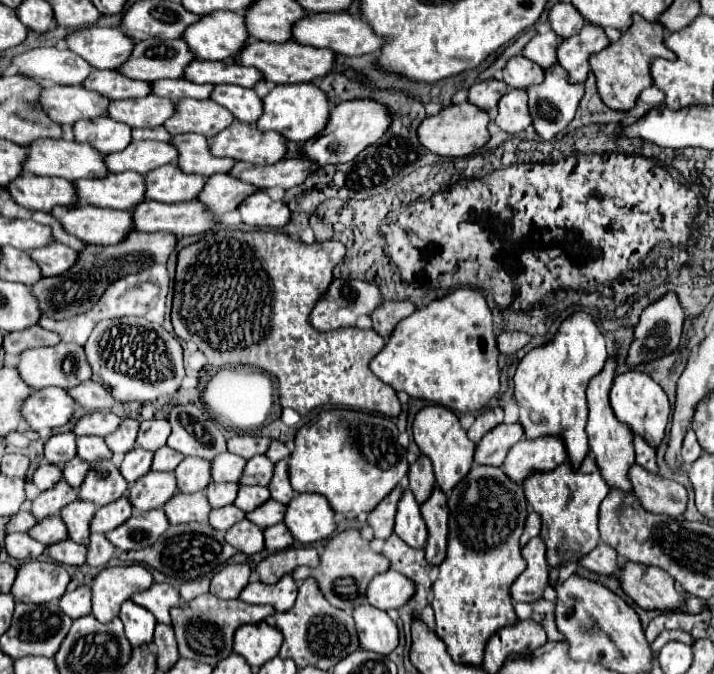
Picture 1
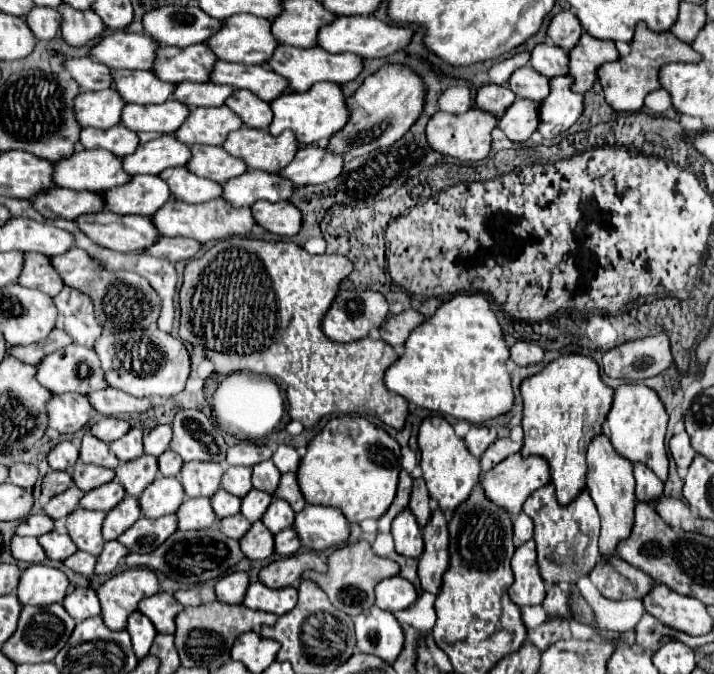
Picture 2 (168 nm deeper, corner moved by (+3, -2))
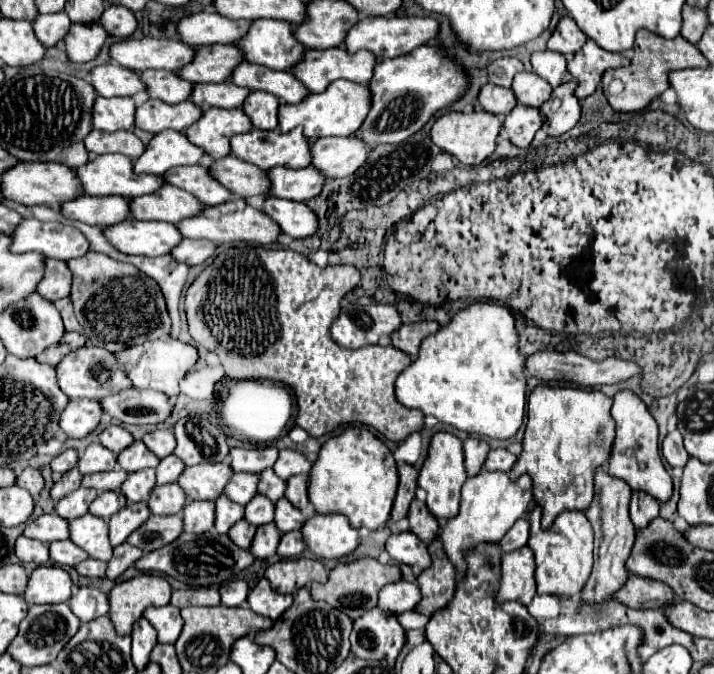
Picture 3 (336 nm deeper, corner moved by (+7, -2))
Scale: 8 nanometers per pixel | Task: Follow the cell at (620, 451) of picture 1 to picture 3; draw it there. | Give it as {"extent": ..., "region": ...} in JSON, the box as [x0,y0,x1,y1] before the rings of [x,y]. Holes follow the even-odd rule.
{"extent":[582,466,636,602],"region":[[[604,466],[596,468],[594,472],[594,498],[586,510],[588,520],[592,522],[596,540],[594,540],[594,568],[592,574],[582,590],[584,602],[604,602],[608,600],[628,578],[628,570],[624,568],[624,562],[632,550],[636,528],[632,526],[630,514],[630,486],[626,482],[620,482],[620,478],[612,478]]]}

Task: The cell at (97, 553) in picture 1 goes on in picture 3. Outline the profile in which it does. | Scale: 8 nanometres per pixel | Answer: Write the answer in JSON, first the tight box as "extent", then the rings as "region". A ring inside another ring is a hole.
{"extent":[106,542,142,580],"region":[[[128,542],[116,546],[114,552],[112,552],[112,558],[110,558],[110,562],[108,562],[108,568],[106,568],[106,578],[116,580],[116,578],[118,578],[128,566],[132,566],[140,556],[142,556],[142,552],[140,552],[138,548],[134,548],[134,546],[130,546]]]}

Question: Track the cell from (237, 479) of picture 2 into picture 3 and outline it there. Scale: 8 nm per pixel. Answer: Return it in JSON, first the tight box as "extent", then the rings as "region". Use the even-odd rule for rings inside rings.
{"extent":[224,474,258,504],"region":[[[232,474],[228,486],[224,488],[224,494],[236,504],[248,504],[256,494],[256,484],[258,474]]]}

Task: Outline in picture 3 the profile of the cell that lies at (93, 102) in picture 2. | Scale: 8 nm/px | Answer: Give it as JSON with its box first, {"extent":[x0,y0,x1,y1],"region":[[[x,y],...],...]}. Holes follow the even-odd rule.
{"extent":[92,98,134,130],"region":[[[100,98],[92,106],[92,126],[96,130],[128,130],[134,126],[134,100],[132,98]]]}

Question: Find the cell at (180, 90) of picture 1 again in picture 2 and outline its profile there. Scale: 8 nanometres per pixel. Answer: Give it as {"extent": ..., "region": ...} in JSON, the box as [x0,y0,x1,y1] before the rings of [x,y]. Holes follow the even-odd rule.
{"extent":[174,82,234,108],"region":[[[182,82],[176,88],[174,98],[180,102],[186,102],[188,108],[198,108],[198,106],[222,106],[228,96],[232,96],[234,88],[232,86],[222,86],[214,82],[206,84],[196,84],[196,82]]]}

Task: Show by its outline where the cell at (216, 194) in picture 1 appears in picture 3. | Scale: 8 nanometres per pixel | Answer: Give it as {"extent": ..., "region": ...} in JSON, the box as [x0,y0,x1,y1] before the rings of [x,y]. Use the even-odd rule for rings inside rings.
{"extent":[266,166,324,202],"region":[[[276,166],[266,174],[268,178],[272,178],[272,194],[268,196],[280,196],[286,200],[298,200],[298,202],[310,200],[316,194],[320,194],[324,184],[324,176],[312,166],[300,170]]]}

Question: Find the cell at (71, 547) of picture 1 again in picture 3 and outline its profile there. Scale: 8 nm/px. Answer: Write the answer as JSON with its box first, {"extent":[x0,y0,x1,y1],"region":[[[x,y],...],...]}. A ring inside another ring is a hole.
{"extent":[76,558,106,578],"region":[[[88,558],[88,560],[80,562],[80,564],[76,564],[76,572],[82,574],[82,576],[88,576],[88,578],[100,578],[106,572],[106,564],[102,560]]]}

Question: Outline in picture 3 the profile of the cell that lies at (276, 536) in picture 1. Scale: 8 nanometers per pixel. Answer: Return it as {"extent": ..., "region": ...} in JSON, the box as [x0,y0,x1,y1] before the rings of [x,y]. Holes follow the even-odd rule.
{"extent":[278,532,304,558],"region":[[[286,532],[282,534],[280,546],[278,546],[278,556],[282,558],[296,558],[304,550],[304,540],[300,532]]]}

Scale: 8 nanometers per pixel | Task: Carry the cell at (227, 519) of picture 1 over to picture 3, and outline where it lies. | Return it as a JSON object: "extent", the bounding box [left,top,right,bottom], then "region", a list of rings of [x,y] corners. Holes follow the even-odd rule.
{"extent":[228,520,256,550],"region":[[[240,520],[236,522],[236,526],[232,526],[232,530],[228,530],[228,536],[232,538],[232,542],[244,550],[250,548],[250,542],[254,538],[254,532],[256,532],[256,526],[248,524],[246,520]]]}

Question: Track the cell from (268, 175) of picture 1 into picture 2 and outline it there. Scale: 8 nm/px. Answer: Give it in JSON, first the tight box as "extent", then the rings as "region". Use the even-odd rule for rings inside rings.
{"extent":[282,146,346,186],"region":[[[304,146],[298,150],[296,158],[290,166],[282,170],[282,174],[296,182],[296,186],[304,184],[324,184],[342,174],[346,158],[342,154],[334,154],[328,148],[320,146]]]}

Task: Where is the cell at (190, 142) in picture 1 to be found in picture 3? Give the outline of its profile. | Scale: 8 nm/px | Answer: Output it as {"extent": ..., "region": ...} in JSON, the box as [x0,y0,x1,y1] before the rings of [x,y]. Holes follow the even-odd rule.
{"extent":[208,154,270,198],"region":[[[232,154],[212,160],[208,170],[222,186],[226,186],[230,192],[234,192],[242,198],[266,194],[268,186],[270,186],[264,170],[260,170],[240,158],[234,158]]]}

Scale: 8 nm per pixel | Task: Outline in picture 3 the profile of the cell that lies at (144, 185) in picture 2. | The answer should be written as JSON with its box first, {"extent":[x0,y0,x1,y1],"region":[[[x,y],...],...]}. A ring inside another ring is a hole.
{"extent":[132,184,204,224],"region":[[[164,184],[164,190],[156,190],[156,194],[132,200],[132,216],[136,220],[162,220],[176,224],[198,214],[202,208],[204,206],[192,194],[170,184]]]}

